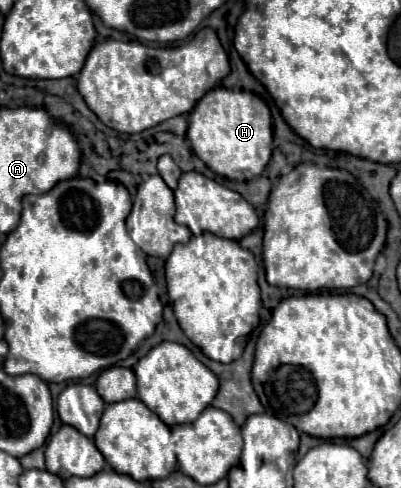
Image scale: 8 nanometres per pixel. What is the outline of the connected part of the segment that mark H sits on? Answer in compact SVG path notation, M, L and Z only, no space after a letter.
M214 87L190 112L188 139L194 153L218 175L246 181L258 177L272 153L272 117L265 101L250 91Z

